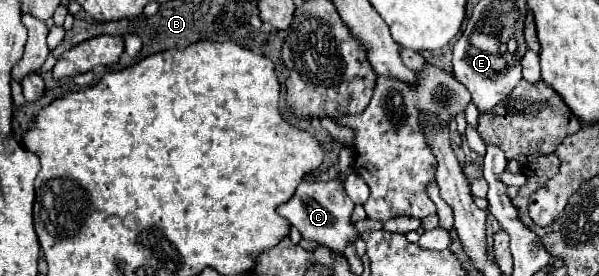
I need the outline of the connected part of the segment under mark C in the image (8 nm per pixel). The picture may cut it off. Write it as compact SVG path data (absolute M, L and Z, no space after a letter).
M304 179L294 191L294 197L290 197L290 201L278 207L278 215L282 215L290 225L294 225L300 231L302 239L318 241L338 253L344 253L346 243L356 241L356 231L350 221L352 209L354 209L354 201L346 197L342 183Z

